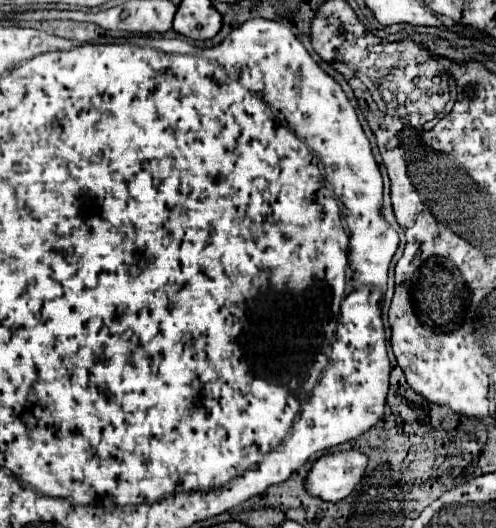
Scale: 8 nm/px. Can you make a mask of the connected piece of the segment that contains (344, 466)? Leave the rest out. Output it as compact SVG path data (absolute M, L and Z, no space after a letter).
M358 450L334 452L316 460L312 466L306 488L312 496L328 502L338 502L360 484L368 466L368 456Z

